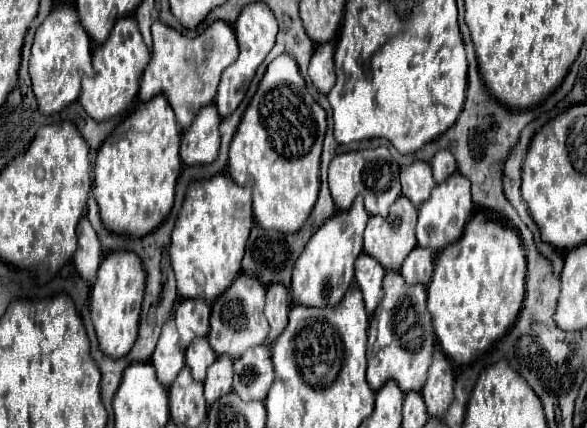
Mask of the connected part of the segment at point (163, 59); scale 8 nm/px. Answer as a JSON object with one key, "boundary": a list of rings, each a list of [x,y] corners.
{"boundary":[[[155,21],[151,31],[153,31],[153,51],[151,61],[139,83],[139,99],[149,101],[153,95],[157,95],[157,91],[161,91],[169,99],[181,129],[187,129],[195,113],[203,105],[213,103],[221,73],[237,57],[235,33],[231,25],[227,25],[225,21],[213,21],[197,37],[187,37],[175,31],[173,27],[163,25],[161,21]]]}

